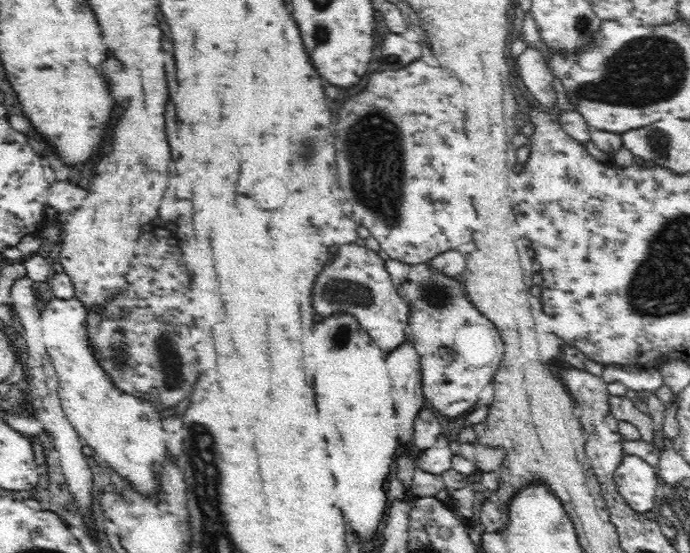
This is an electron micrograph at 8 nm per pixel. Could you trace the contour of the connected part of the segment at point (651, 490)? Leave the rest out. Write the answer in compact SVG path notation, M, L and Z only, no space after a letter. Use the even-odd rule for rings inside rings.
M624 455L613 473L620 496L636 512L649 512L656 504L658 481L654 468L637 455Z

